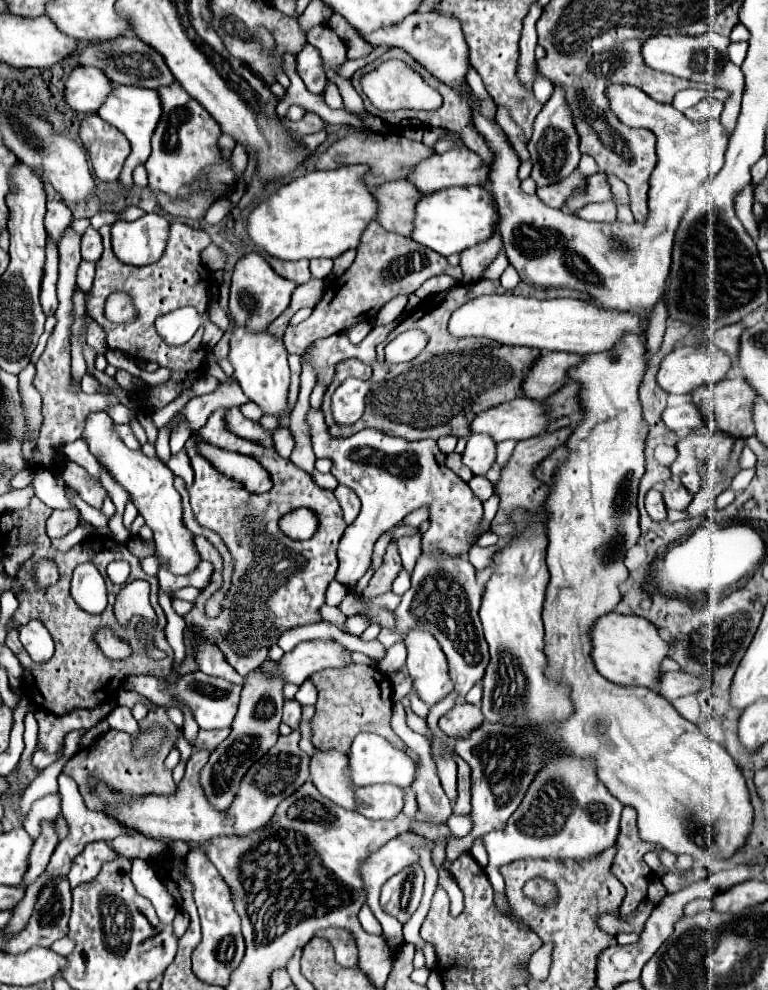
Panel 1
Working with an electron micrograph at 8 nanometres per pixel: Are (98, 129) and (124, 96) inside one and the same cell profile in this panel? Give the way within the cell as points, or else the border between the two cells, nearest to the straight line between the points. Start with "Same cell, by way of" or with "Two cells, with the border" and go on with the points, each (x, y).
Two cells, with the border (98, 113), (103, 120), (106, 120), (109, 124), (115, 126), (117, 130), (125, 134), (127, 140), (131, 143), (132, 152), (125, 160), (118, 181)

